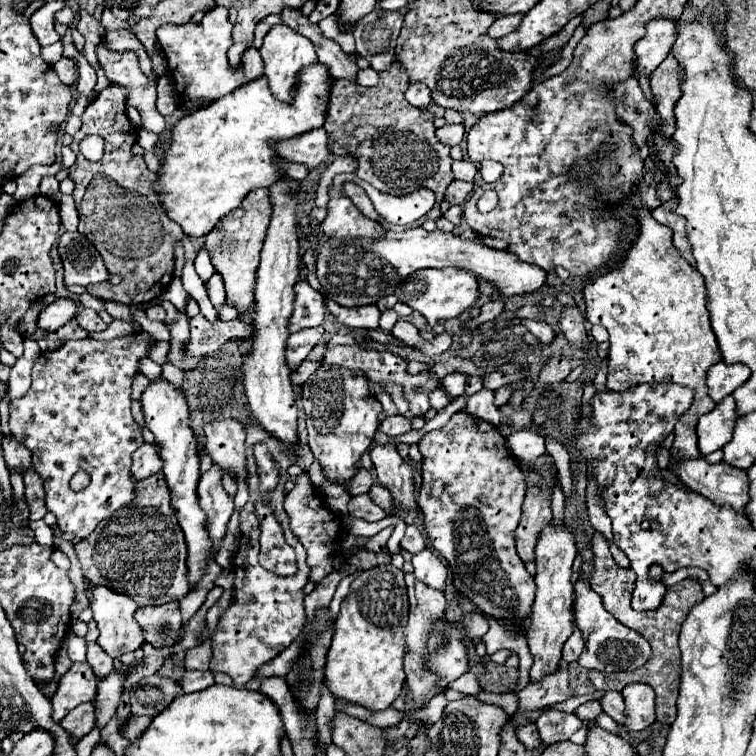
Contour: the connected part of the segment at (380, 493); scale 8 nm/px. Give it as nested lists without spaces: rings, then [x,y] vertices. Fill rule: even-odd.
[[[373,485],[371,491],[369,491],[369,495],[371,495],[371,499],[373,499],[373,501],[375,501],[387,515],[393,515],[393,513],[397,511],[391,493],[389,493],[385,487],[381,487],[381,485]]]

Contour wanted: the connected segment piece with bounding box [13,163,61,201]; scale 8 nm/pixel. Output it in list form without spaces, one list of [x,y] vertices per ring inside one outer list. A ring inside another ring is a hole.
[[[59,163],[55,165],[35,165],[35,167],[29,167],[29,171],[25,171],[23,175],[19,175],[15,181],[17,181],[17,191],[13,193],[15,201],[25,201],[25,199],[31,199],[39,193],[39,183],[43,177],[47,175],[57,175],[57,171],[61,169]]]

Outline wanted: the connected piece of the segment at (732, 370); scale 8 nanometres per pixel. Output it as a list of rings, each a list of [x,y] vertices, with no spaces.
[[[719,361],[709,369],[707,375],[707,387],[713,401],[721,401],[725,395],[731,395],[737,387],[741,387],[749,379],[751,371],[745,365],[727,365]]]

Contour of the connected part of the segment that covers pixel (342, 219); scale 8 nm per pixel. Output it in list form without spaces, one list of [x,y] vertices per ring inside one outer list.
[[[341,173],[333,179],[333,187],[329,191],[331,201],[327,205],[327,217],[321,223],[321,231],[325,237],[381,237],[385,229],[381,223],[365,217],[353,201],[343,195],[343,183],[357,183],[359,187],[369,187],[369,183],[357,179],[353,173]]]

